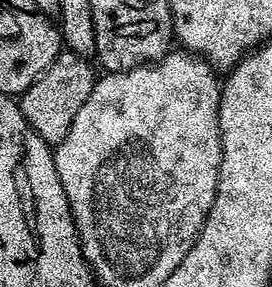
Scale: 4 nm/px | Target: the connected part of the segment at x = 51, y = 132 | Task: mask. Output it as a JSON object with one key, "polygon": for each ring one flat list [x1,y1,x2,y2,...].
{"polygon":[[62,50,50,68,36,77,24,94,17,96,16,102,24,121,32,125,45,143,56,145,64,141,64,137,68,137,68,129,72,129,72,120,76,113,80,113,80,105,84,105,84,101,88,101,88,93,92,93,95,78,95,64,87,56]]}

